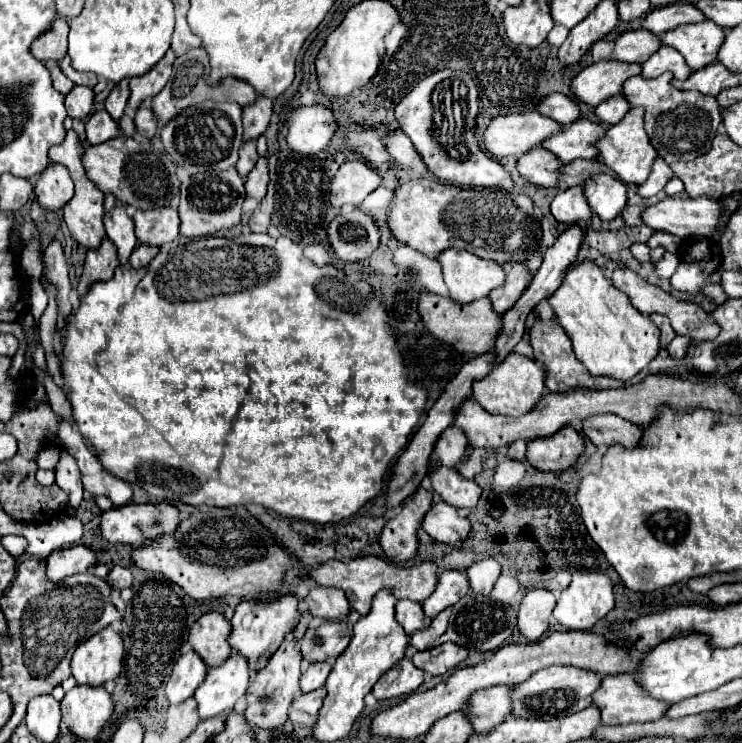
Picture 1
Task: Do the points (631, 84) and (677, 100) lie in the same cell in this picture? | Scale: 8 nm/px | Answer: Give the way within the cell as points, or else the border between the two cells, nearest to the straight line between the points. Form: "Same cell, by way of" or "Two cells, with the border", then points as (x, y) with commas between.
Same cell, by way of (645, 91), (660, 105)

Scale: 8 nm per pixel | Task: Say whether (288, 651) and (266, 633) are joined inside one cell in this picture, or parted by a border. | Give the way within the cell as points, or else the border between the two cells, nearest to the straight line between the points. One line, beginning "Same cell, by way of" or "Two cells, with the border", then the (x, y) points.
Two cells, with the border (253, 674), (261, 671), (268, 664), (268, 659), (272, 657), (276, 649), (288, 637)

